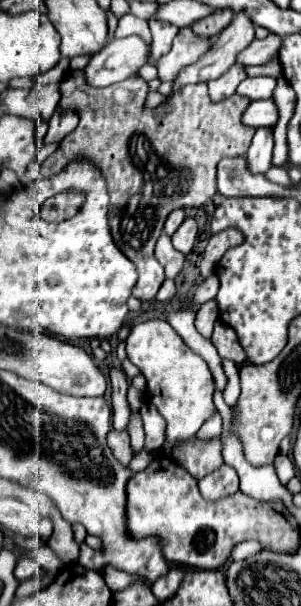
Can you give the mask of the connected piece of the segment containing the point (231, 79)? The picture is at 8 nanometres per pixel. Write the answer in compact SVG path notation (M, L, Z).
M236 63L222 77L218 77L214 81L208 81L208 93L210 93L212 103L218 103L218 101L228 99L230 95L234 95L236 93L236 87L244 79L246 79L246 71L244 71L242 65Z

